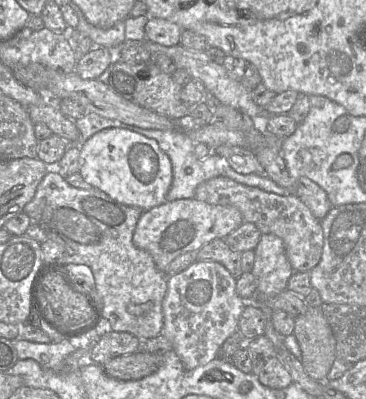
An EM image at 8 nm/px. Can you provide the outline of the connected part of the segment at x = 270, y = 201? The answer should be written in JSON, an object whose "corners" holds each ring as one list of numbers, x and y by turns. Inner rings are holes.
{"corners":[[219,176,199,184,194,198,211,205,235,207,240,211,243,222,253,223,262,234,272,233,281,238,294,272,310,271,319,263,323,252,321,220,296,195,280,196]]}

